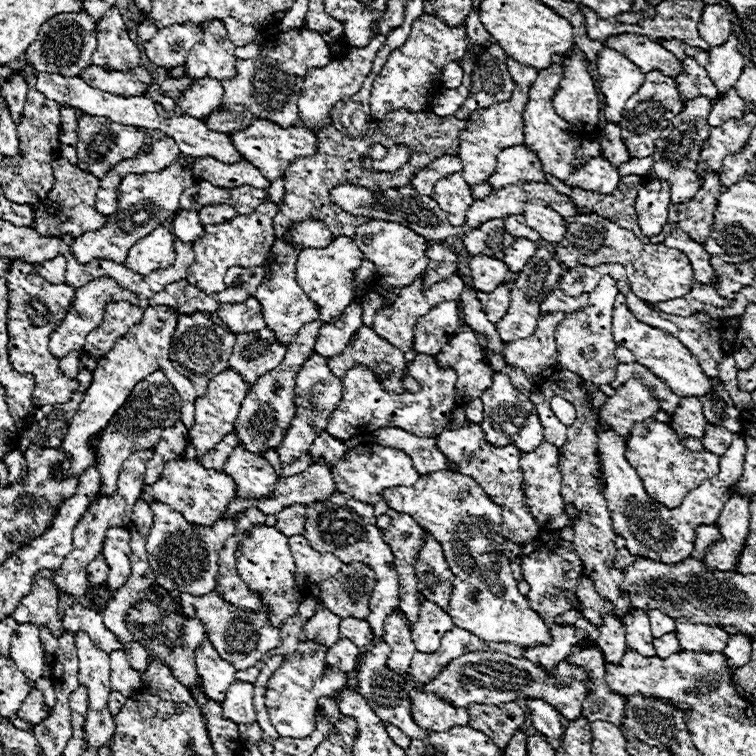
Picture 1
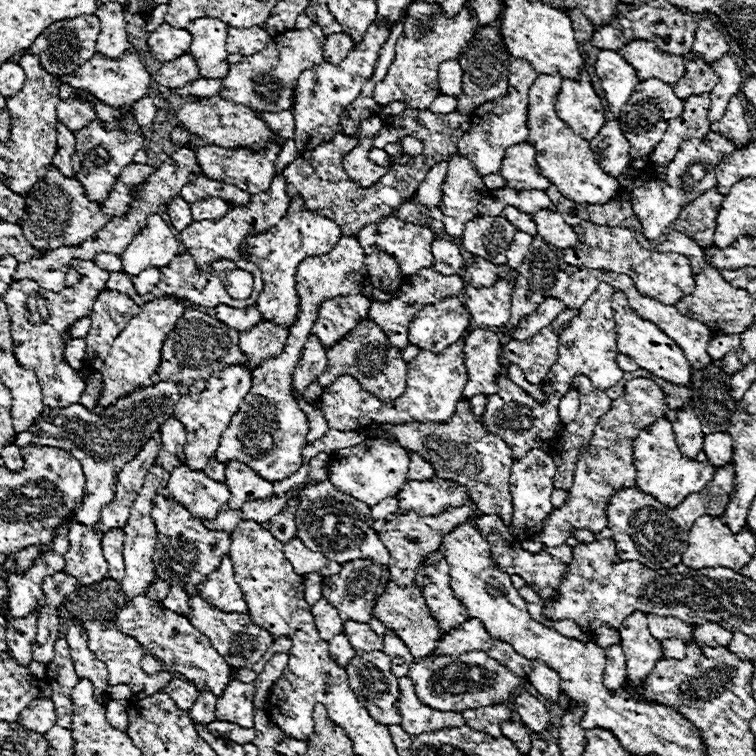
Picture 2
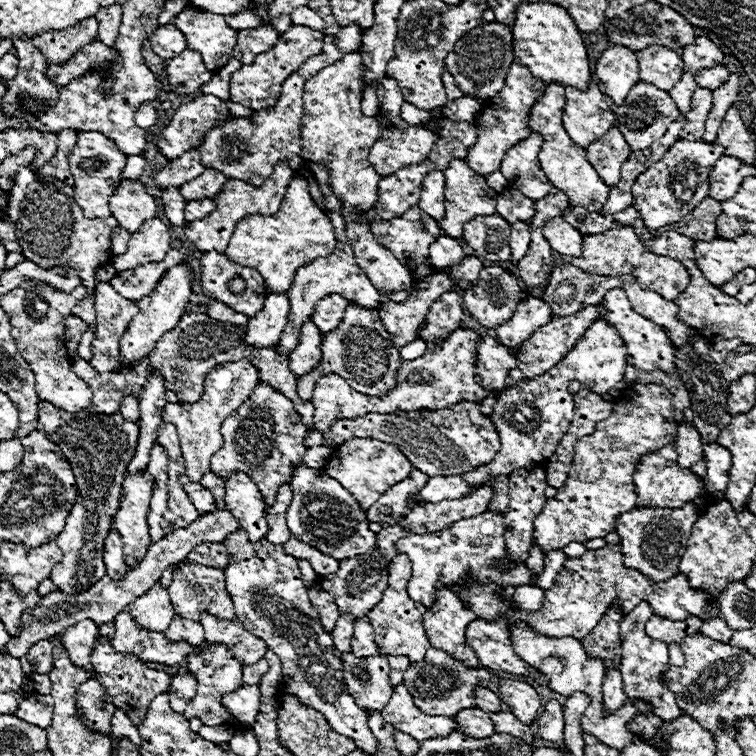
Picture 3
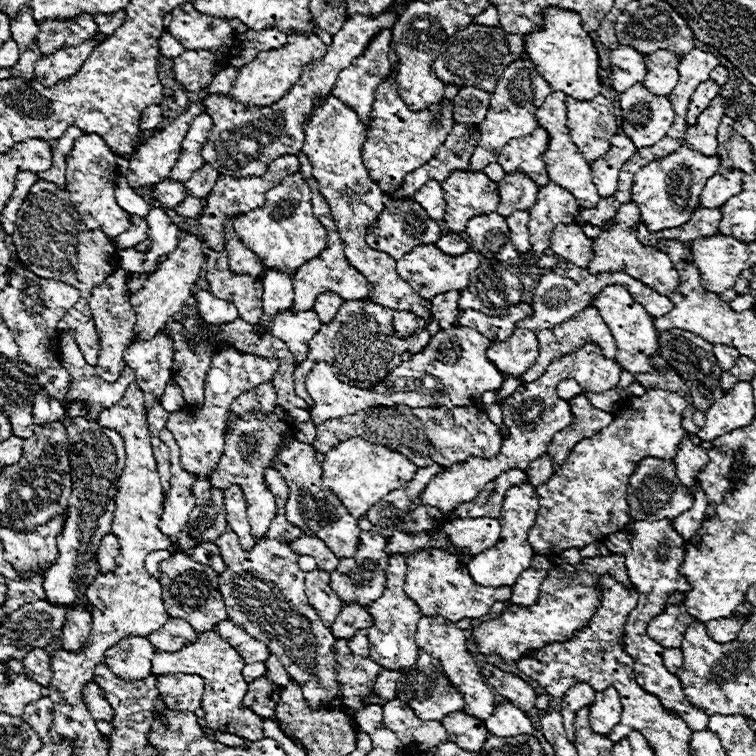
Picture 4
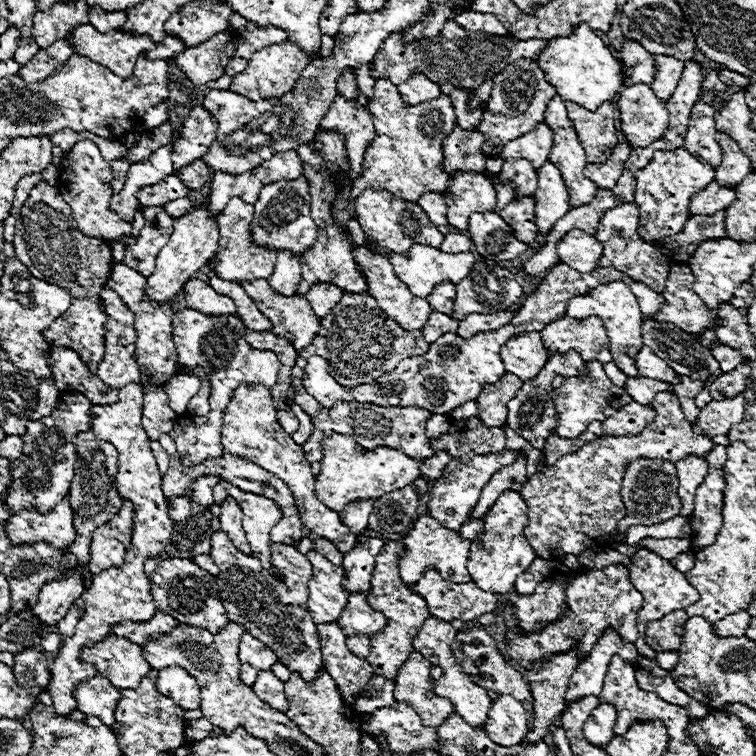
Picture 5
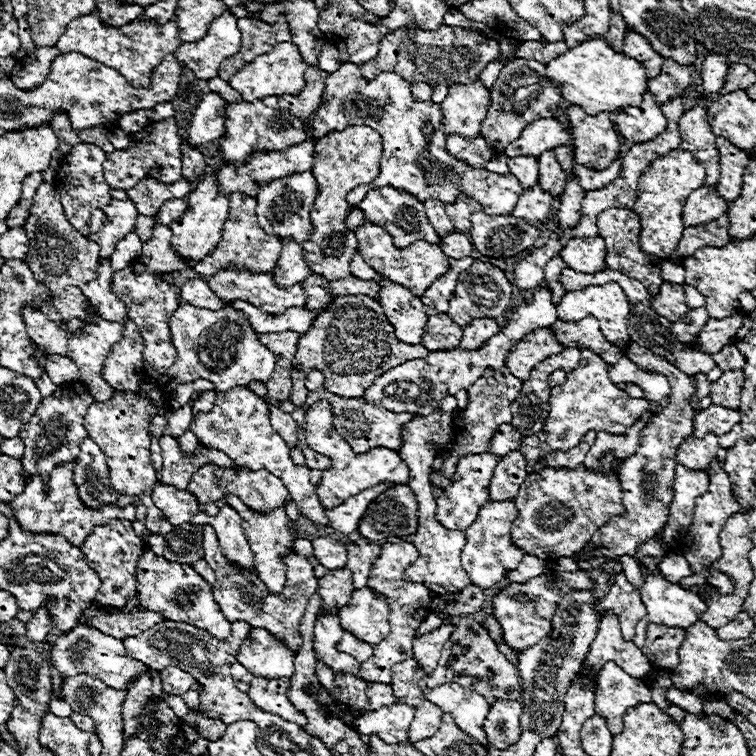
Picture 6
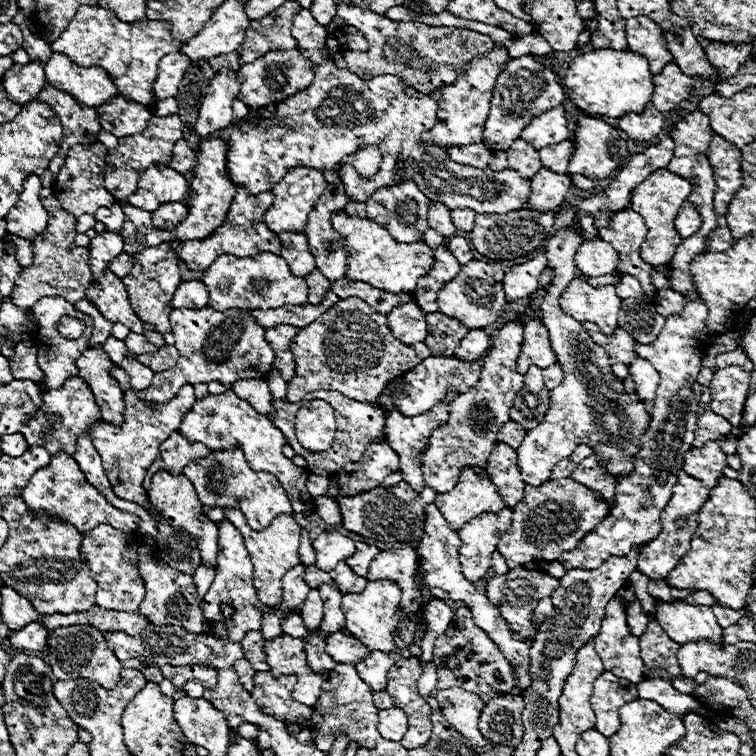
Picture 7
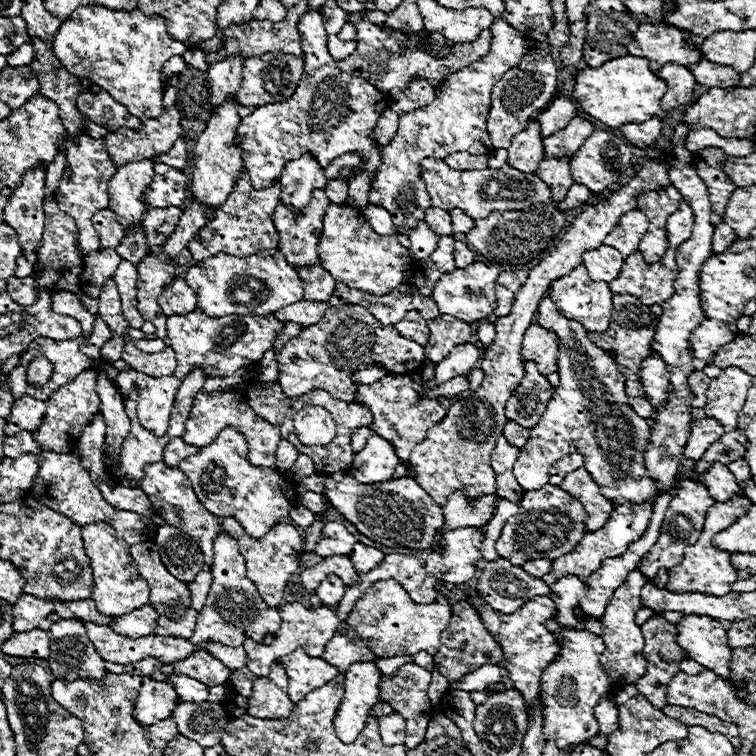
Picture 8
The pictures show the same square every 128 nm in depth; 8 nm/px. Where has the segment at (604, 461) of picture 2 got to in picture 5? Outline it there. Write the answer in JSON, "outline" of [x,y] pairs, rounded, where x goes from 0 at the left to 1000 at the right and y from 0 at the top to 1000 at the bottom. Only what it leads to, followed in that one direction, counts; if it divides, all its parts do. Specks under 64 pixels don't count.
{"outline":[[[873,519],[873,524],[868,524],[868,529],[862,532],[862,540],[868,542],[868,556],[857,563],[857,569],[849,569],[849,574],[836,577],[836,579],[794,577],[794,582],[775,587],[772,593],[767,593],[767,598],[759,598],[757,603],[746,603],[733,616],[722,616],[717,624],[698,632],[698,638],[688,648],[688,656],[698,667],[698,677],[696,677],[698,696],[693,698],[693,712],[701,717],[709,735],[714,735],[720,741],[743,738],[749,733],[765,735],[775,725],[783,725],[783,717],[796,717],[804,709],[804,704],[810,704],[810,698],[815,698],[815,690],[820,685],[825,685],[825,680],[828,680],[828,672],[825,672],[823,656],[820,656],[820,643],[823,643],[823,630],[825,630],[831,611],[836,611],[841,606],[884,606],[886,611],[897,611],[910,603],[934,606],[937,598],[944,593],[942,577],[921,577],[915,571],[915,561],[905,553],[902,537],[892,521]]]}

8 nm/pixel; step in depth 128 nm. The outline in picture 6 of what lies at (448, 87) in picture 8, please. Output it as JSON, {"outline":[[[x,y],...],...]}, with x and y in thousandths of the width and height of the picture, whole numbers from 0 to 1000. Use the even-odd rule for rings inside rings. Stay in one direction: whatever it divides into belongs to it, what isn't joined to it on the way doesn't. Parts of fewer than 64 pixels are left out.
{"outline":[[[632,103],[624,111],[598,111],[585,140],[585,169],[590,180],[606,177],[611,183],[635,180],[635,164],[643,156],[648,138],[648,119]],[[508,246],[503,251],[495,251],[495,254],[484,258],[484,262],[476,267],[474,275],[479,275],[484,291],[492,291],[492,296],[503,296],[519,312],[519,317],[524,317],[526,328],[534,328],[534,325],[540,325],[540,323],[545,323],[550,317],[561,317],[561,320],[569,320],[569,323],[579,323],[582,320],[579,310],[574,307],[571,296],[566,294],[566,286],[563,286],[563,278],[561,278],[561,267],[556,267],[545,257],[529,254],[526,249]]]}

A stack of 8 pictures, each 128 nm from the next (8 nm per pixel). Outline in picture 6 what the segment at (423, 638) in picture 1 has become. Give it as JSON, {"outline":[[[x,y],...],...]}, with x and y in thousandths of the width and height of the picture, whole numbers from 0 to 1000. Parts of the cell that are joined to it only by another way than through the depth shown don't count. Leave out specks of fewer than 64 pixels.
{"outline":[[[529,717],[529,720],[505,720],[505,730],[497,738],[497,743],[492,746],[489,762],[487,762],[487,775],[495,783],[503,783],[505,788],[511,788],[513,802],[516,802],[516,841],[511,841],[511,847],[503,849],[503,854],[495,857],[492,873],[484,873],[476,881],[476,897],[487,899],[487,902],[503,902],[503,905],[516,905],[519,902],[519,881],[524,876],[532,876],[537,870],[545,870],[545,847],[548,839],[553,833],[553,828],[558,825],[561,815],[569,812],[569,783],[561,772],[545,772],[534,767],[534,754],[550,743],[553,738],[553,728],[540,720],[540,717]]]}

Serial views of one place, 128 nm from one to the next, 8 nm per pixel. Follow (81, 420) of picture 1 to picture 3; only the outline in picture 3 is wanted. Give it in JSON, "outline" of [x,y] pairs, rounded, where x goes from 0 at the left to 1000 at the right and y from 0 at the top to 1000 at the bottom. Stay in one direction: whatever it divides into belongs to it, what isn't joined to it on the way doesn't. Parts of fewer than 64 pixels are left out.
{"outline":[[[243,344],[241,349],[222,354],[222,360],[212,368],[206,381],[196,392],[190,392],[188,397],[180,399],[183,415],[169,429],[169,434],[159,450],[159,479],[161,479],[161,484],[177,481],[177,479],[188,476],[190,471],[196,471],[204,463],[209,447],[233,431],[233,426],[243,415],[243,407],[246,407],[249,394],[254,389],[254,373],[257,373],[254,349],[249,344]]]}

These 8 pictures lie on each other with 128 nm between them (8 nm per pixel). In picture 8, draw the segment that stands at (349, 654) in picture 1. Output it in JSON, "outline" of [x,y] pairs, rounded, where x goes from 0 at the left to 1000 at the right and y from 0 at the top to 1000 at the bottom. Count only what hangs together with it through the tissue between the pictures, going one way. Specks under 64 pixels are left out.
{"outline":[[[503,767],[487,778],[487,783],[468,799],[460,815],[460,825],[481,847],[481,852],[500,870],[540,868],[563,860],[574,868],[582,857],[582,839],[593,831],[598,804],[587,788],[579,788],[571,799],[550,799],[542,794],[540,783],[524,767]]]}

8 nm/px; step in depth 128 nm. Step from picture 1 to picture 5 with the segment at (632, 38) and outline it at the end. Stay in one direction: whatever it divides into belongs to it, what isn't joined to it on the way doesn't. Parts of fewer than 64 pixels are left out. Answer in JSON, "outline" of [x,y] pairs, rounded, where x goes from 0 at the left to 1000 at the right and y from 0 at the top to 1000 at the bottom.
{"outline":[[[865,74],[868,79],[868,106],[862,108],[862,119],[868,122],[868,127],[873,132],[884,132],[884,127],[889,127],[894,111],[902,103],[902,93],[905,93],[905,82],[892,77],[892,74]]]}

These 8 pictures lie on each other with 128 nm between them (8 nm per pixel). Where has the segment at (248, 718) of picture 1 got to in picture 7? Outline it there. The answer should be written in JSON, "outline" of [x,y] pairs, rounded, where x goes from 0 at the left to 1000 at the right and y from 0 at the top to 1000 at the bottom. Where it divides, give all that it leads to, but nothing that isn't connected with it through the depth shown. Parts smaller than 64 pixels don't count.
{"outline":[[[341,889],[336,894],[336,913],[333,921],[344,937],[344,942],[362,947],[365,952],[384,952],[384,955],[402,955],[405,950],[410,950],[410,937],[402,931],[392,931],[392,926],[386,923],[386,913],[392,905],[392,894],[368,894],[362,897],[360,889]]]}

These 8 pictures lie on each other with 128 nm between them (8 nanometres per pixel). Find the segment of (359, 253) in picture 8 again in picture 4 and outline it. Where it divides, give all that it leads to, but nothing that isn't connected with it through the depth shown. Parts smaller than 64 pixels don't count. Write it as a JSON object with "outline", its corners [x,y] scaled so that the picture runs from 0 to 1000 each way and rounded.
{"outline":[[[558,323],[556,328],[548,328],[537,339],[532,339],[524,347],[524,354],[526,354],[532,370],[537,370],[553,392],[561,392],[561,397],[571,397],[571,392],[577,392],[577,389],[619,381],[622,360],[630,357],[632,349],[635,349],[635,344],[632,344],[630,333],[616,333],[614,339],[590,339],[577,325]]]}

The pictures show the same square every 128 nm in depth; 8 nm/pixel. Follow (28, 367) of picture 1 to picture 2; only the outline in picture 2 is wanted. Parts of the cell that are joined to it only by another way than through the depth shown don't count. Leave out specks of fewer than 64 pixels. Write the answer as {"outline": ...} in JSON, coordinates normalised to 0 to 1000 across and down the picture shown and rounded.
{"outline":[[[95,343],[91,352],[106,361],[106,372],[98,378],[85,381],[85,386],[63,386],[45,376],[42,370],[16,373],[5,399],[11,402],[11,413],[16,418],[16,450],[21,476],[32,481],[32,487],[42,487],[56,508],[56,529],[66,540],[87,540],[103,534],[111,521],[111,503],[103,497],[103,489],[87,481],[85,476],[85,442],[108,418],[119,418],[122,402],[127,392],[140,381],[143,360],[138,360],[123,345]]]}

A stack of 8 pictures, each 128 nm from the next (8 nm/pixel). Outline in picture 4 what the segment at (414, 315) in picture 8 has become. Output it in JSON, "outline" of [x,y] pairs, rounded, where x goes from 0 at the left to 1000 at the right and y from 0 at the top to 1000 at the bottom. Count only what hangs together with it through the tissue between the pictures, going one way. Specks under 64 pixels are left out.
{"outline":[[[434,127],[410,153],[407,164],[402,164],[405,190],[399,201],[407,206],[413,217],[413,230],[421,238],[423,257],[431,262],[439,291],[444,294],[444,307],[455,320],[455,333],[460,347],[474,357],[481,360],[489,381],[489,397],[497,402],[519,410],[540,410],[553,421],[569,423],[571,402],[550,386],[545,386],[542,376],[534,373],[524,360],[524,344],[513,336],[500,333],[484,323],[484,304],[497,291],[497,286],[508,275],[508,254],[487,235],[487,225],[479,217],[479,190],[484,188],[484,169],[474,159],[471,148],[450,138],[442,127]]]}

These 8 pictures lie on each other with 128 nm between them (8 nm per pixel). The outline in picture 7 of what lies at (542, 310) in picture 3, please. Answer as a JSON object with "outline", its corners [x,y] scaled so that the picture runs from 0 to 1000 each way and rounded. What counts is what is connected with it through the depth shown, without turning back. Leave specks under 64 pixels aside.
{"outline":[[[627,434],[624,439],[619,439],[619,444],[608,452],[608,458],[603,460],[601,471],[614,476],[614,479],[622,479],[622,476],[632,476],[638,474],[648,460],[648,444],[635,437],[635,434]]]}

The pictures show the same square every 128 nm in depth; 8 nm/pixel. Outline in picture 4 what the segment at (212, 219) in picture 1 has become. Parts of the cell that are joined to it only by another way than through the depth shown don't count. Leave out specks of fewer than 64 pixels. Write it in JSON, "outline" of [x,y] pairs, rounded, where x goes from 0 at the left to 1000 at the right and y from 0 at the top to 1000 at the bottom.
{"outline":[[[249,257],[249,259],[243,262],[243,267],[238,267],[238,270],[230,275],[230,280],[233,280],[235,286],[241,286],[241,288],[259,288],[259,286],[265,286],[267,275],[270,275],[270,265],[257,262],[257,259]]]}

